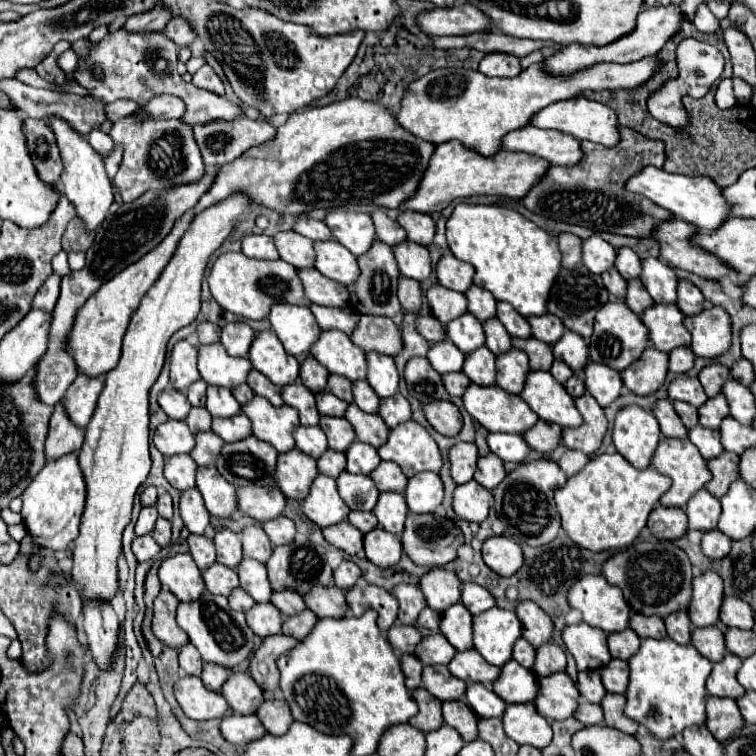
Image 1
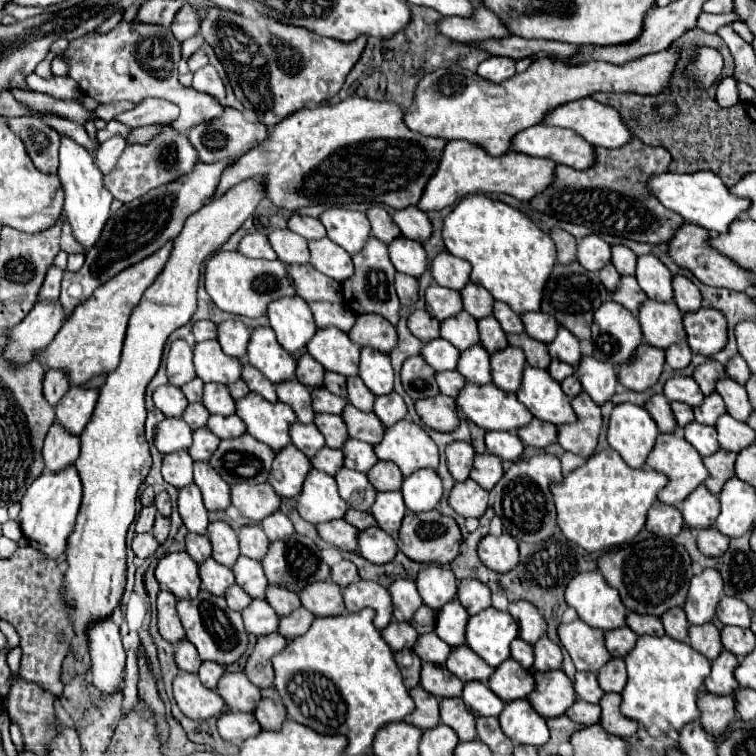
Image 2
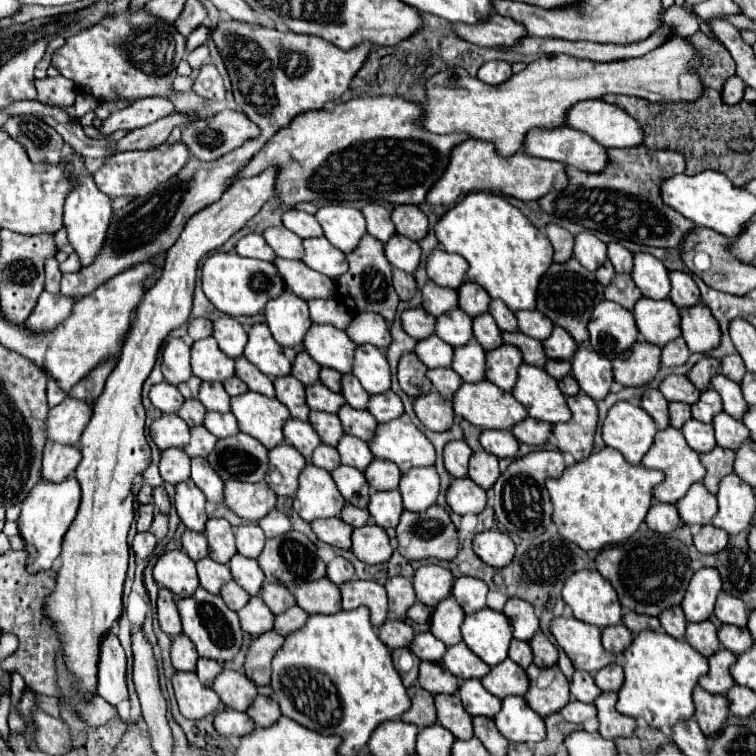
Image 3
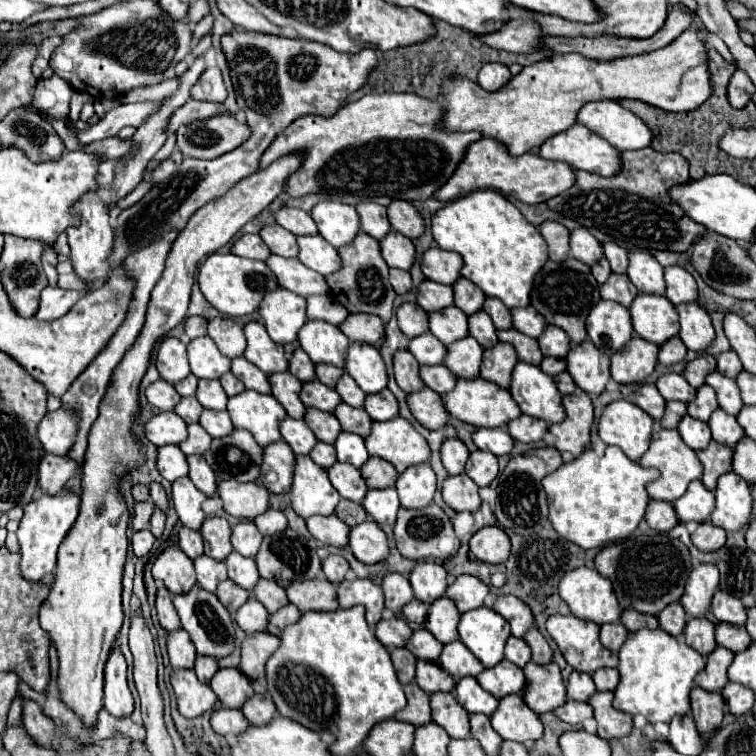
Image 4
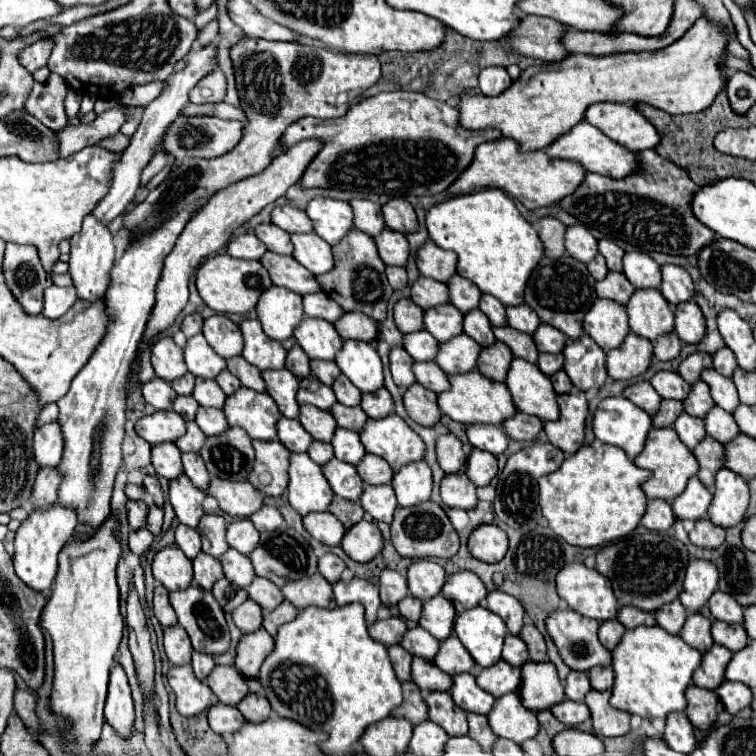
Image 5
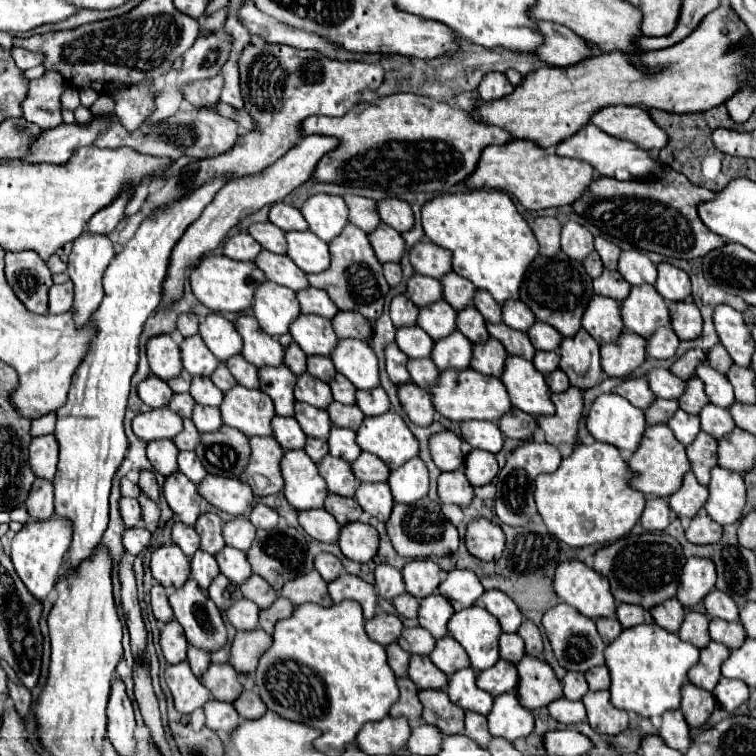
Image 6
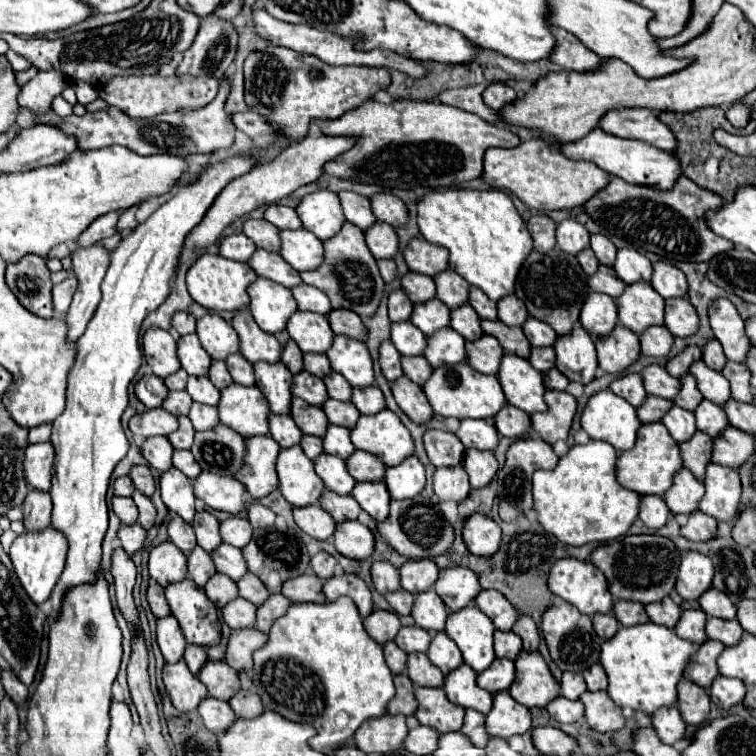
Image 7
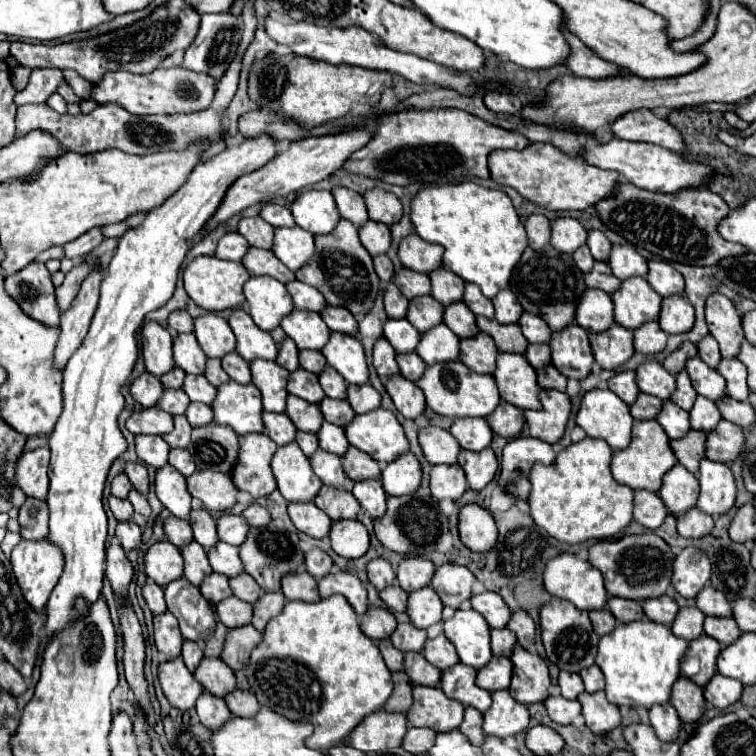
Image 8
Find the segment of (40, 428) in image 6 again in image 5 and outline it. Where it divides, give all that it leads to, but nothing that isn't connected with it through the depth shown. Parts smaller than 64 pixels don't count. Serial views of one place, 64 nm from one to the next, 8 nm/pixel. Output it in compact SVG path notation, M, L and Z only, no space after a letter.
M52 402L50 406L44 406L44 408L42 408L42 412L40 412L40 416L38 416L38 426L46 424L46 422L52 422L52 420L56 420L56 418L58 418L58 404Z

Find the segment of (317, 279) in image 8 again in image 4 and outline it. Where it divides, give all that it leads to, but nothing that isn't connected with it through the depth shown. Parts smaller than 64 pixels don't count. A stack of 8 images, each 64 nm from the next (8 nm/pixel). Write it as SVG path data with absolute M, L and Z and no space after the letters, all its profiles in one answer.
M360 232L358 238L352 244L340 248L338 252L340 252L340 258L342 258L342 270L326 276L328 286L332 290L332 296L336 296L336 300L342 302L348 312L376 314L384 322L388 322L392 318L392 306L394 306L396 292L388 284L388 270L390 268L386 266L384 258L378 250L378 240Z

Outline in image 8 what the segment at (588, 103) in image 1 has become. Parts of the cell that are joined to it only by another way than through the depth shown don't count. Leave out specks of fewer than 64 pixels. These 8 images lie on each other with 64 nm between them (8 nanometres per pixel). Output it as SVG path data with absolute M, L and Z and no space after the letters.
M640 108L634 112L626 112L614 122L610 122L610 130L616 138L626 138L634 142L650 142L672 152L682 152L684 142L678 130L674 130L664 118L658 118L654 112Z

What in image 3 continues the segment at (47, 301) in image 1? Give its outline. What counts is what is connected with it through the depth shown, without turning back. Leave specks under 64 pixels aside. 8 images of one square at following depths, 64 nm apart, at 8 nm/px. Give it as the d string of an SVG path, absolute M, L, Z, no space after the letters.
M54 258L46 260L46 284L44 284L44 290L58 294L60 292L60 278L62 278L62 272L58 268L58 262Z

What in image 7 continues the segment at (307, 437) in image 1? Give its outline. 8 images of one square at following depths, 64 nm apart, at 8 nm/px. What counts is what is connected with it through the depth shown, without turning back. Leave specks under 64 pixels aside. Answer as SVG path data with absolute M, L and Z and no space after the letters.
M270 416L270 436L280 444L280 448L290 448L300 444L302 432L298 430L296 422L290 416Z

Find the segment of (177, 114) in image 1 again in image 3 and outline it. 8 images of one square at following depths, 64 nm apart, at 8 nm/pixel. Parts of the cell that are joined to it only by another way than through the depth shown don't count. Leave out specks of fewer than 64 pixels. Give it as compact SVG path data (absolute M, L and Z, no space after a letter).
M140 98L136 102L132 102L128 108L114 112L108 120L104 120L102 124L102 132L106 136L110 136L114 130L134 130L134 128L142 128L148 124L154 124L160 118L166 118L170 114L174 114L176 108L168 98Z

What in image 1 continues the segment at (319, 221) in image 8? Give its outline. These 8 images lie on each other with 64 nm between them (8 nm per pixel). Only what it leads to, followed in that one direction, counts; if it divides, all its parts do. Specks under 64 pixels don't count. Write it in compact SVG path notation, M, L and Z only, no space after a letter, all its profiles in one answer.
M332 210L326 216L326 226L332 230L332 236L346 246L354 256L366 254L376 240L374 222L370 214L348 212L348 210Z

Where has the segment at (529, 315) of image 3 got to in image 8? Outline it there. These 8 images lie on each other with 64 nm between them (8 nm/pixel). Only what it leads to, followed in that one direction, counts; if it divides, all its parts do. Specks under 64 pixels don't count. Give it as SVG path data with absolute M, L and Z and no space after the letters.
M502 290L494 300L496 308L496 320L500 324L518 324L518 318L522 316L522 306L518 306L518 300L510 290Z

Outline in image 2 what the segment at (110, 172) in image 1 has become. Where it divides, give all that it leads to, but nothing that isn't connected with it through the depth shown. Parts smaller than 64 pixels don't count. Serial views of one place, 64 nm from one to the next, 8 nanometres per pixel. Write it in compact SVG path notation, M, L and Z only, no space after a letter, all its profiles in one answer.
M114 136L99 145L95 152L95 159L104 175L114 169L125 147L126 142L121 136Z

